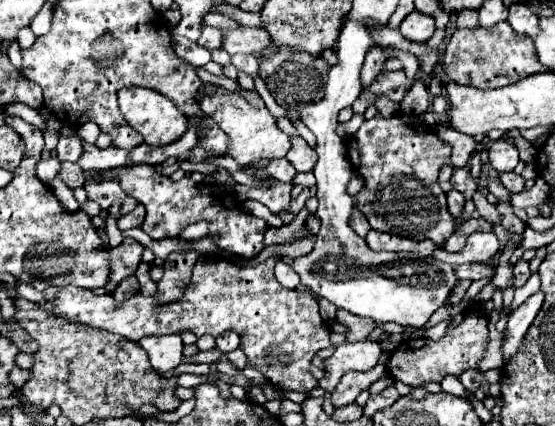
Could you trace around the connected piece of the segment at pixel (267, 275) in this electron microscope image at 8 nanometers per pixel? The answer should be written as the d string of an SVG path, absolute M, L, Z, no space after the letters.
M200 256L200 260L194 266L192 282L180 300L180 304L168 304L164 308L156 308L156 296L144 296L134 294L130 300L126 300L122 306L112 308L107 306L107 293L95 295L84 288L60 288L58 298L50 304L54 304L54 314L64 316L74 322L82 322L100 330L108 330L112 334L120 334L132 342L138 342L142 336L162 336L162 334L174 334L182 330L190 330L196 336L210 334L214 338L228 330L236 330L242 338L240 348L248 356L248 362L274 386L280 390L296 390L296 392L310 392L318 386L318 380L310 374L310 362L316 356L318 350L324 350L330 346L330 328L320 318L318 302L302 290L288 290L284 288L276 276L274 276L274 264L276 258L268 258L266 262L258 266L240 266L232 264L224 258L212 258L212 256Z

